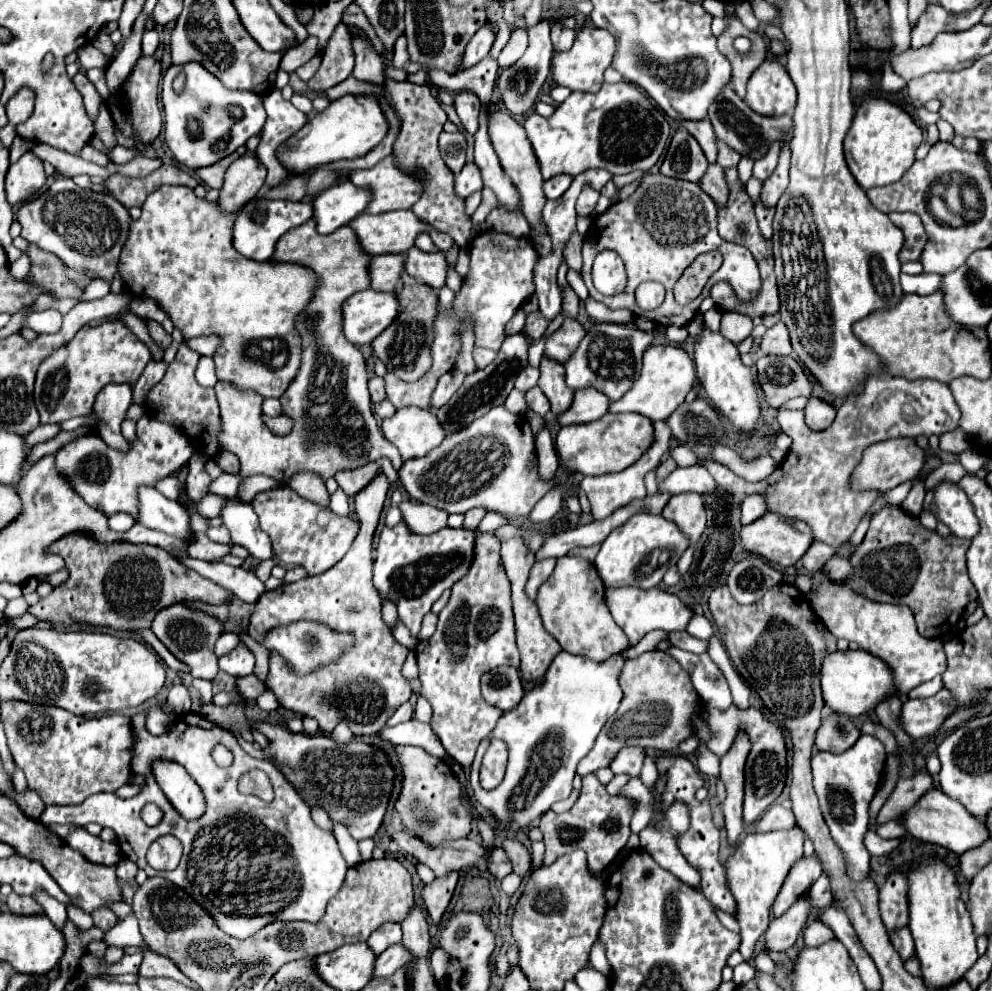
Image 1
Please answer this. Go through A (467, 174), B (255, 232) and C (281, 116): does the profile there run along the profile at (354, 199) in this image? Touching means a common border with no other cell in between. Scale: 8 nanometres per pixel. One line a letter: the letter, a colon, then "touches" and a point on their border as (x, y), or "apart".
A: apart
B: touches (312, 207)
C: apart

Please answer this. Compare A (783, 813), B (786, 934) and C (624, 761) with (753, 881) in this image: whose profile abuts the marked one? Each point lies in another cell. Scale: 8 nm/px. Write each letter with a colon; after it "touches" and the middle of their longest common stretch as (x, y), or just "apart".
A: touches (771, 831)
B: touches (767, 926)
C: apart

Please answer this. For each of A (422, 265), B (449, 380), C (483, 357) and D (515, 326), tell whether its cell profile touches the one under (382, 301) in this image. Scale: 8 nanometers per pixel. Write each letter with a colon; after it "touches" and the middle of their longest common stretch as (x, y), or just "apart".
A: apart
B: apart
C: apart
D: apart

